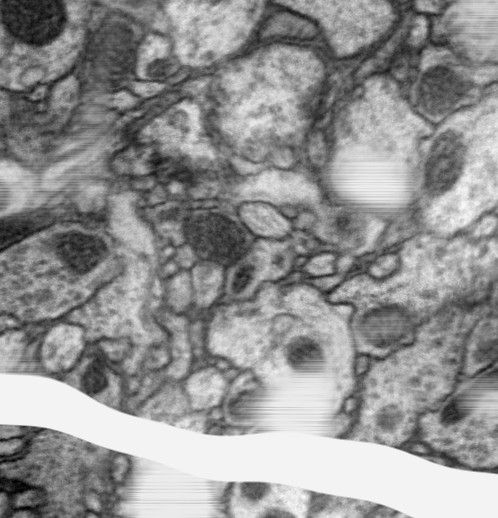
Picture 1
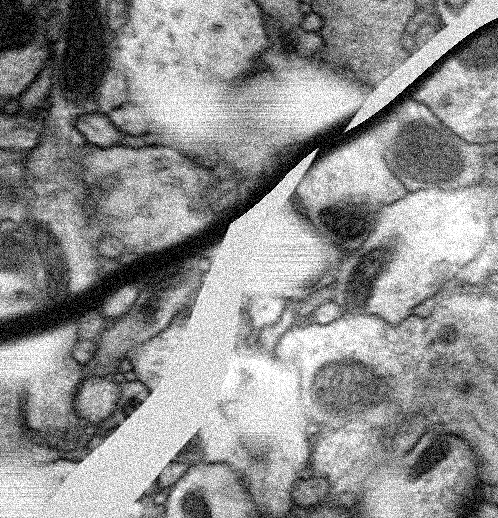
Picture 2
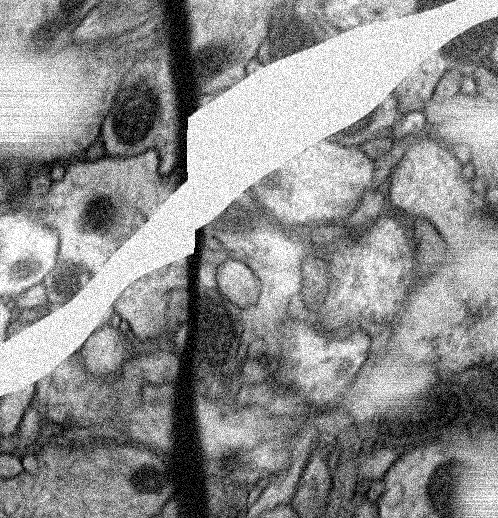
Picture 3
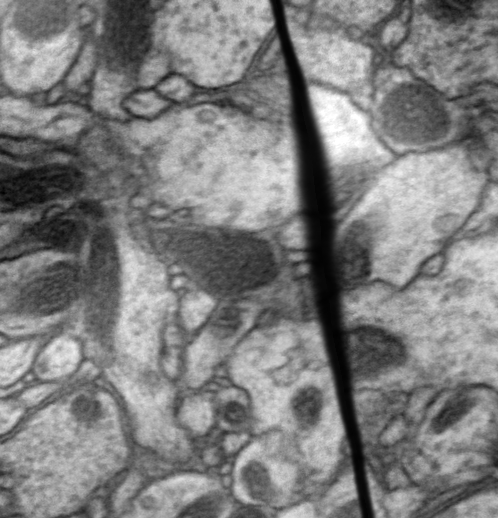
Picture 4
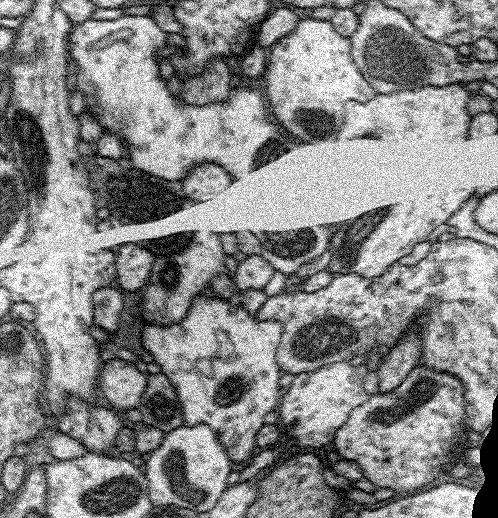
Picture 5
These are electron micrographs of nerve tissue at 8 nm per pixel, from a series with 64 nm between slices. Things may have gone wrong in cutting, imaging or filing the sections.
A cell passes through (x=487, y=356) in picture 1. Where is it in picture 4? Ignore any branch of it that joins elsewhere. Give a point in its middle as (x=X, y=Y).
(x=416, y=402)

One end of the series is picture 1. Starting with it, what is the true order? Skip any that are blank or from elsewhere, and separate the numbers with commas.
1, 3, 5, 2, 4

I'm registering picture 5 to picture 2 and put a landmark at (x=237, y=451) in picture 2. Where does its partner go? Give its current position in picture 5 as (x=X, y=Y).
(x=213, y=412)

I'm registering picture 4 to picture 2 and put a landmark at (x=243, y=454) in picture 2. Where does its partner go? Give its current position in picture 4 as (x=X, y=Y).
(x=294, y=416)

